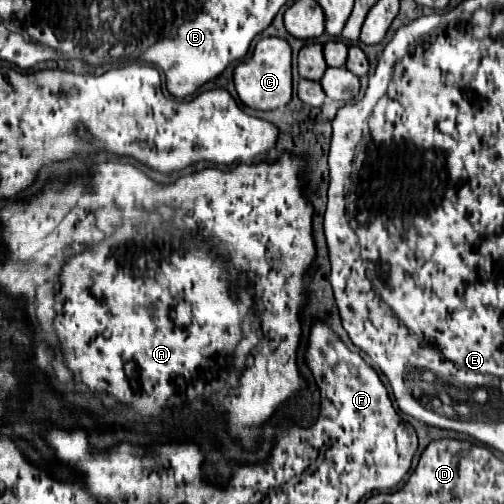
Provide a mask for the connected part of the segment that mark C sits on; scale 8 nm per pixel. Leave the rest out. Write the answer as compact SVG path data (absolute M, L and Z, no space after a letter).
M261 38L251 58L243 60L233 74L239 100L253 110L275 110L289 104L293 94L291 46L283 38Z

